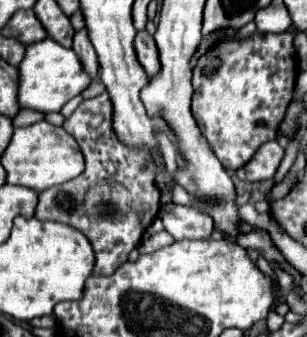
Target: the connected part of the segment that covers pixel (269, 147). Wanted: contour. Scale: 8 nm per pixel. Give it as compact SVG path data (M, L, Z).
M268 141L258 149L258 153L250 159L250 163L246 163L240 171L236 171L236 175L242 181L270 179L276 173L282 157L284 157L284 147L278 141Z

